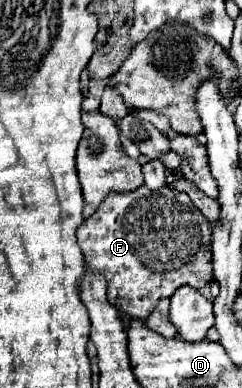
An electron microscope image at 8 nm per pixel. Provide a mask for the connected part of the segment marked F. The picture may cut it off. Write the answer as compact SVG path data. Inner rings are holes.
M140 186L140 190L132 190L128 194L108 194L108 198L96 208L96 212L86 218L84 226L80 226L78 244L86 254L88 270L106 278L108 302L132 318L144 320L160 298L170 298L176 288L184 284L202 288L204 284L214 280L210 250L212 226L200 214L200 210L196 210L188 194L168 186L160 192L152 192L148 190L148 186Z

